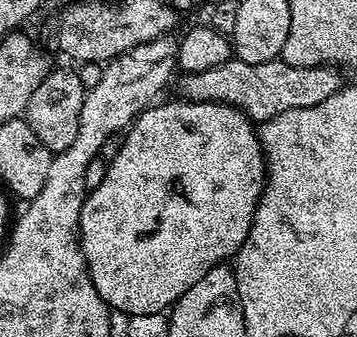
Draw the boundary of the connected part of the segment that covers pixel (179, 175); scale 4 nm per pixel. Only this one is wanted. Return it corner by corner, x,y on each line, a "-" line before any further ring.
156,102
142,111
124,134
121,153
107,164
105,181
97,185
97,189
87,192
87,199
81,209
79,222
79,242
83,248
83,256
89,269
89,277
93,285
97,285
97,293
107,302
108,307
116,311
124,311
126,315
157,314
173,308
179,298
193,285
197,284
205,273
215,266
230,260
241,249
245,237
249,237
249,229
253,225
255,210
259,199
263,196
263,188
267,181
267,160
263,146
259,143
259,132
256,124
248,119
247,114
227,103
179,103

